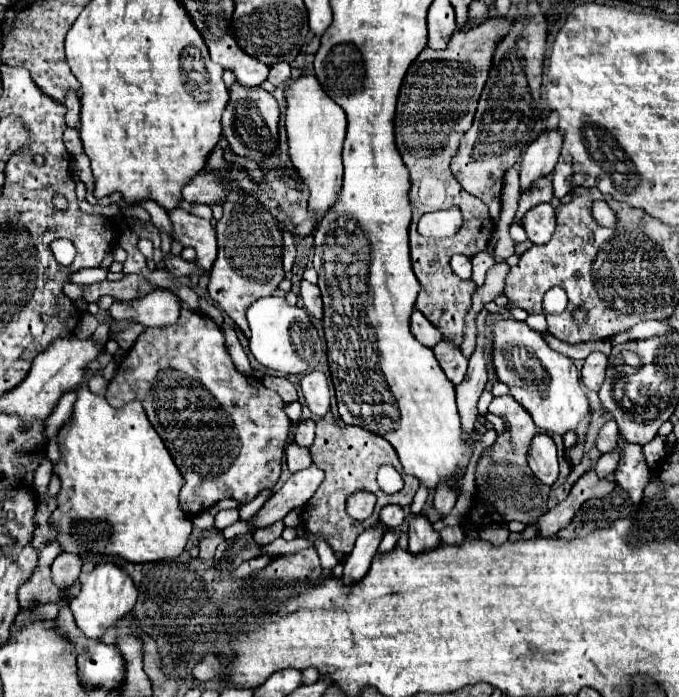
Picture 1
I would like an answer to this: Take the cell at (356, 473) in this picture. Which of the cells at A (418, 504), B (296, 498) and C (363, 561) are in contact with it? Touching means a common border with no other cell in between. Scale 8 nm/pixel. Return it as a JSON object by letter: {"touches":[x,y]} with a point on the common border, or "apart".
{"A":{"touches":[413,496]},"B":{"touches":[319,484]},"C":{"touches":[361,533]}}

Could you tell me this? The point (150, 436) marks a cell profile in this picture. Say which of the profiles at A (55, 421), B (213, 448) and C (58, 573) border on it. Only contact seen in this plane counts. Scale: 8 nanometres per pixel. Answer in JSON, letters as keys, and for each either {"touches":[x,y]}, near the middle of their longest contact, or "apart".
{"A":{"touches":[74,403]},"B":{"touches":[163,445]},"C":{"touches":[73,553]}}

